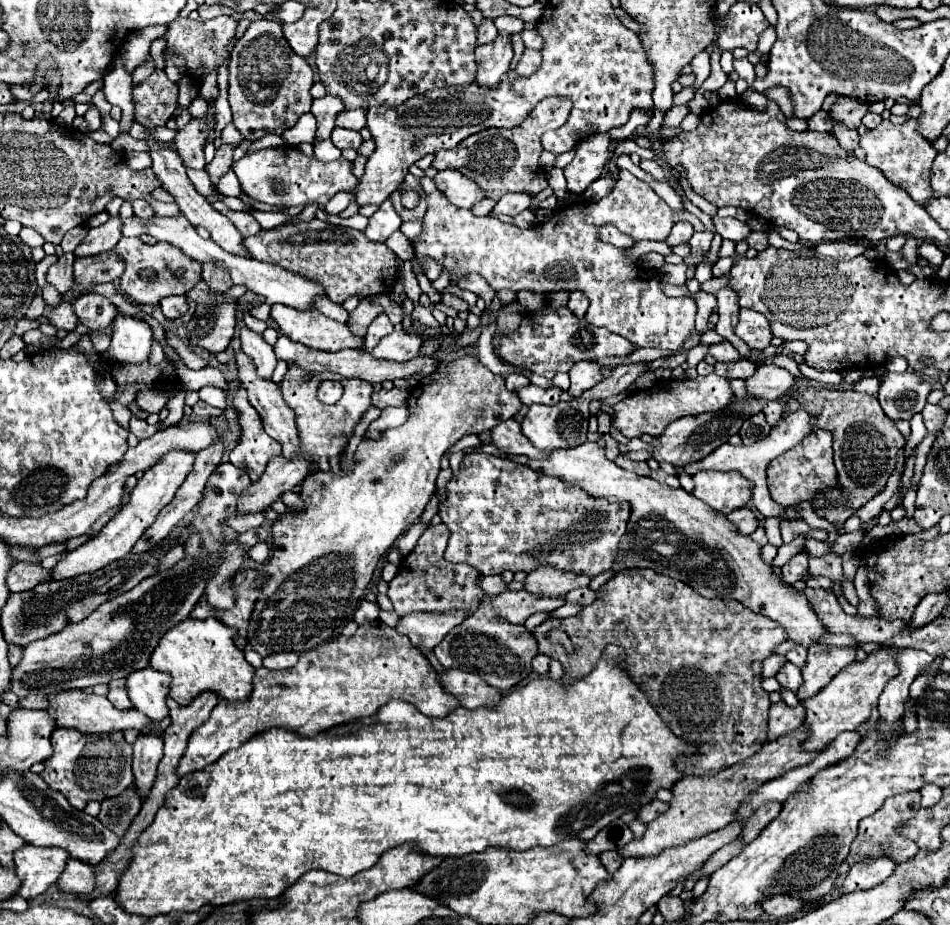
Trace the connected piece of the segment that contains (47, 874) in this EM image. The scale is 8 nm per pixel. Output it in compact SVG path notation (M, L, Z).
M25 844L15 852L15 872L21 880L21 888L17 896L31 900L43 894L51 884L57 882L61 870L65 870L67 856L57 848L39 848L33 844Z

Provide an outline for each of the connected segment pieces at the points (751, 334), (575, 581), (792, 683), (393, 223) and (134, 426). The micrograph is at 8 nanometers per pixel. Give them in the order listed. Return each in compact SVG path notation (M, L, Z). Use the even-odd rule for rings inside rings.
M741 310L739 312L739 322L737 322L735 334L749 348L755 348L755 350L767 348L771 344L771 338L773 338L767 318L759 312L753 312L753 310Z
M541 566L539 570L531 572L525 580L525 590L533 594L549 594L559 596L567 594L575 588L589 586L591 578L585 574L573 574L571 570L557 570L555 566Z
M785 662L785 664L779 668L779 672L775 674L775 678L777 678L777 682L779 682L783 688L789 688L789 690L793 690L793 692L797 692L797 688L803 684L803 678L801 678L799 668L797 668L795 664L791 664L791 662Z
M385 200L379 210L369 218L369 224L365 228L365 236L373 242L385 242L395 230L399 230L401 218L395 212L391 200Z
M134 414L131 416L131 432L141 441L150 438L157 432L157 426L149 426L147 422L139 420Z

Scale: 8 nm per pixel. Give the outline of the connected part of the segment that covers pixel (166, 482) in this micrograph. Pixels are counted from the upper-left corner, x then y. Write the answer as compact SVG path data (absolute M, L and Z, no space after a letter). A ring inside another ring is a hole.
M173 450L159 464L149 468L141 476L141 480L137 480L137 486L133 488L129 502L121 508L121 512L107 526L97 536L93 536L89 542L85 542L83 546L79 546L71 552L65 552L61 556L61 560L53 568L53 580L67 580L67 578L75 578L81 574L93 574L93 572L105 568L109 562L119 560L125 554L129 554L131 548L135 546L137 538L141 538L141 534L155 522L161 508L165 508L175 498L175 492L179 490L179 486L185 482L185 476L193 468L193 460L195 460L195 454L183 452L183 450Z

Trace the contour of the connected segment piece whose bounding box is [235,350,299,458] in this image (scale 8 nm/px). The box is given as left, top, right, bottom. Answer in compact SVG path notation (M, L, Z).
M235 352L235 360L237 360L237 368L239 368L239 380L241 384L245 386L247 390L247 396L249 396L249 402L251 406L257 410L257 414L261 416L263 420L263 428L265 432L275 438L281 446L283 446L283 454L285 458L293 458L293 454L297 454L297 446L299 446L299 438L297 438L297 424L295 424L295 414L293 410L289 410L289 406L285 406L285 400L281 398L281 390L277 384L273 382L267 382L267 380L261 380L255 372L255 366L251 364L251 360L243 354L243 352Z

